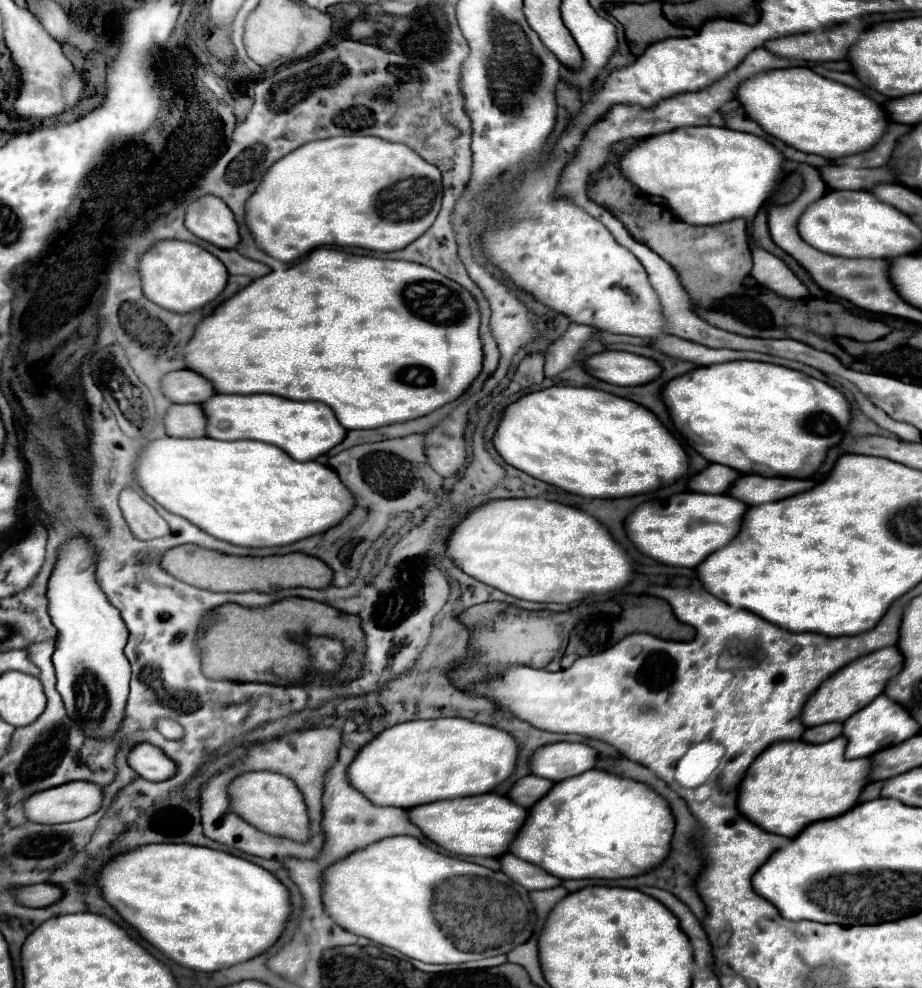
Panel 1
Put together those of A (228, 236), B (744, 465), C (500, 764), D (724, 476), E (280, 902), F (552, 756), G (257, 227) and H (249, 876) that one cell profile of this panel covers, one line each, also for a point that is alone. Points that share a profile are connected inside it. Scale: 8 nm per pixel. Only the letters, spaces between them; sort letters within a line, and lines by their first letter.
A
B
C
D
E H
F
G

